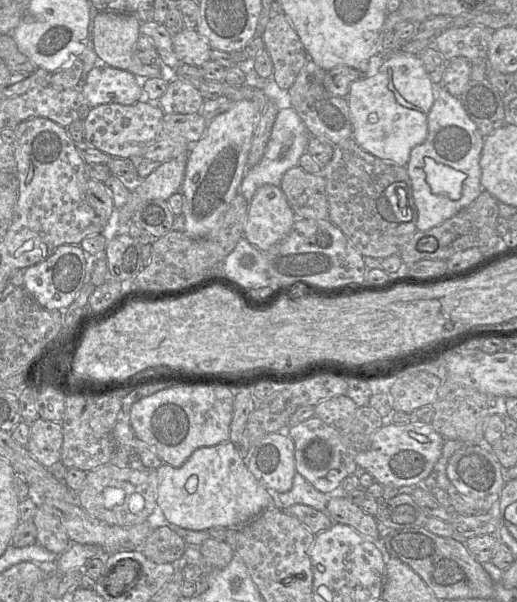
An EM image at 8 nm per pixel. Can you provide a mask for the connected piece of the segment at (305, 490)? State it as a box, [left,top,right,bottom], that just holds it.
[278,471,329,511]

